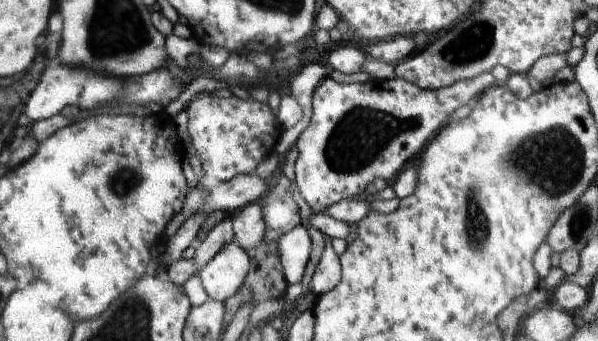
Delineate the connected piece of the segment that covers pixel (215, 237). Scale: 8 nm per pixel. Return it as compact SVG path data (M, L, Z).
M228 215L219 224L214 226L205 240L196 243L196 253L193 260L200 266L200 268L211 260L214 254L217 254L225 245L235 242L236 236L234 228L232 227L232 215Z

